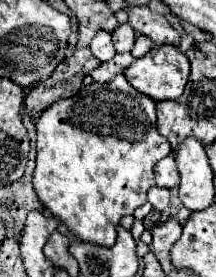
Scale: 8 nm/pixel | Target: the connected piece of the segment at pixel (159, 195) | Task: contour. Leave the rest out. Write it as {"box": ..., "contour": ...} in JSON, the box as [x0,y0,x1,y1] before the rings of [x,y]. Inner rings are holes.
{"box":[147,185,169,211],"contour":[[[157,185],[151,187],[149,193],[147,193],[147,201],[159,211],[167,209],[169,207],[169,189],[159,189]]]}

